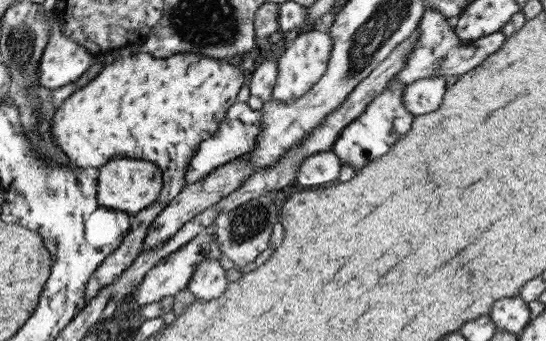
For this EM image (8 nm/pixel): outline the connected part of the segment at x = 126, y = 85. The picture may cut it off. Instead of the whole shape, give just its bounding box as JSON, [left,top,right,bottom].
[53,50,245,302]

